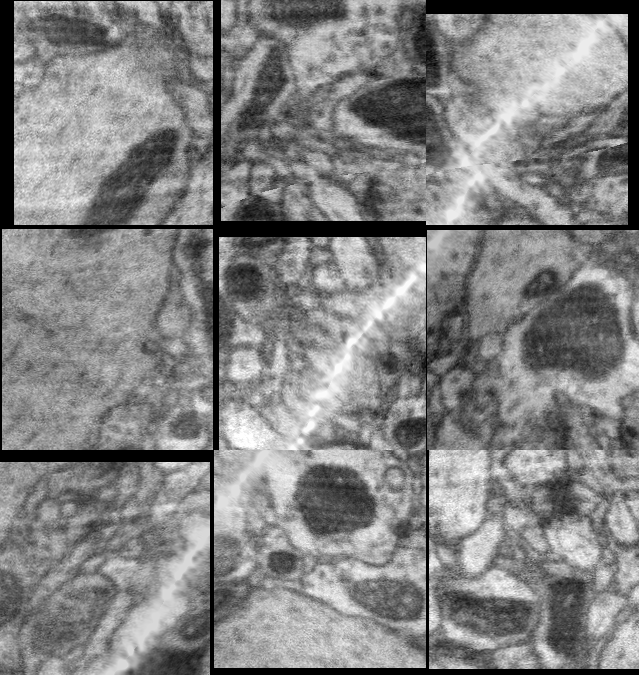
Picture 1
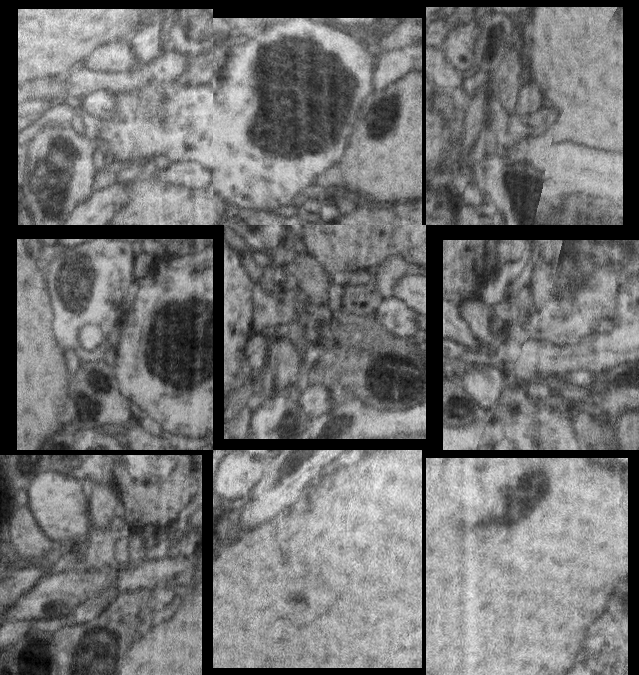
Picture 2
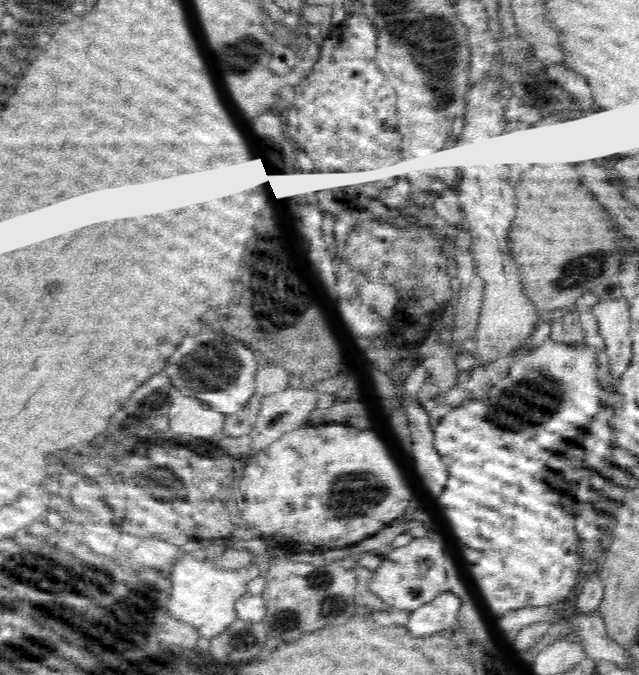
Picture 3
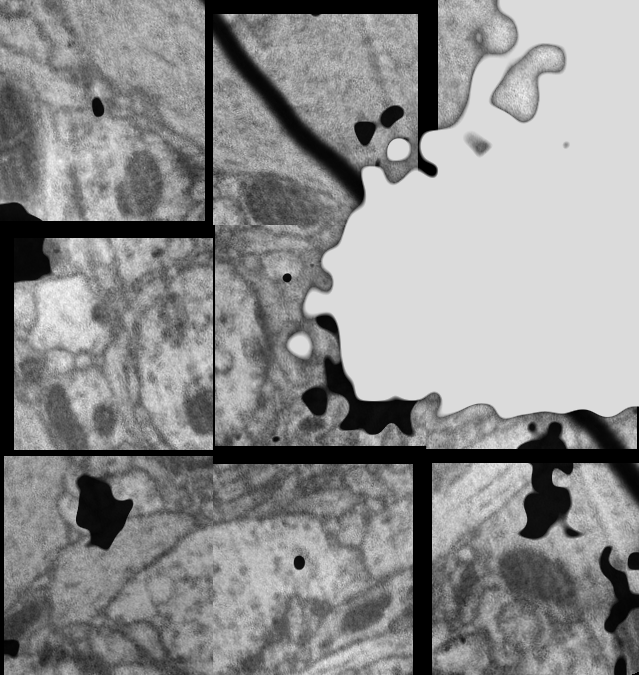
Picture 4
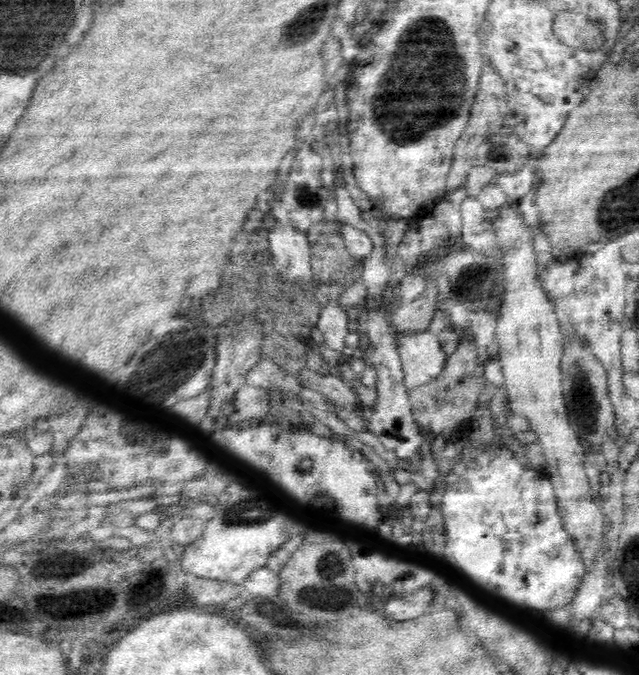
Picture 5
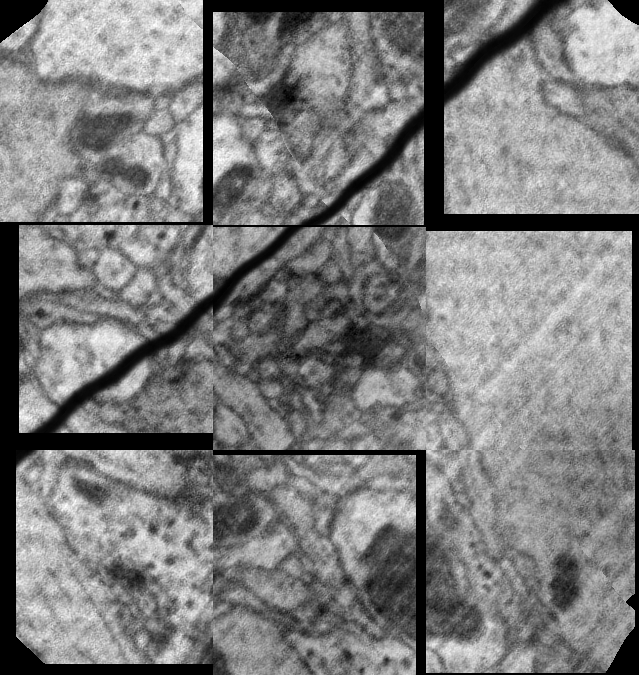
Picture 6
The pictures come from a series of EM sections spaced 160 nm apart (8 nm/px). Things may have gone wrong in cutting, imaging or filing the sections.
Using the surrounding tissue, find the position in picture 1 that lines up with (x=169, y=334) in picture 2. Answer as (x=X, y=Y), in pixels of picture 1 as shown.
(x=344, y=505)

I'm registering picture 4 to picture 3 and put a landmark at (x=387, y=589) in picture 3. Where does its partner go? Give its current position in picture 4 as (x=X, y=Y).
(x=97, y=471)

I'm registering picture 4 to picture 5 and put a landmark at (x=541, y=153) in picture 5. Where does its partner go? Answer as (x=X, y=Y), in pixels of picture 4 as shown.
(x=582, y=468)

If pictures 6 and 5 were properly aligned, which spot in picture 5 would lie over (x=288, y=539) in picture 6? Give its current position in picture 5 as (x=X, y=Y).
(x=475, y=228)

